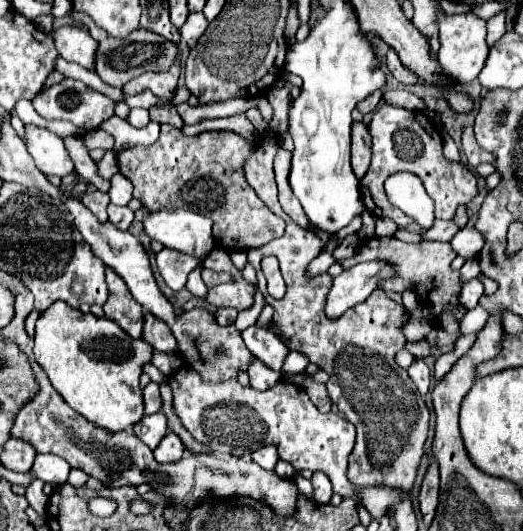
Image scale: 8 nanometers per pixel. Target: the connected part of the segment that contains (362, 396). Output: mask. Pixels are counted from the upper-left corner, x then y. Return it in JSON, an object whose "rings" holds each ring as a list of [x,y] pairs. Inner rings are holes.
{"rings":[[[262,137],[242,167],[244,177],[256,195],[272,213],[286,221],[286,231],[280,239],[248,251],[248,261],[258,273],[258,289],[264,295],[264,301],[274,307],[274,325],[280,331],[282,343],[290,351],[308,357],[310,363],[330,375],[326,383],[328,395],[338,411],[342,411],[356,427],[356,445],[348,457],[348,479],[354,481],[356,487],[384,485],[396,487],[406,495],[412,489],[428,433],[428,407],[424,397],[418,393],[416,385],[412,385],[408,373],[394,361],[396,351],[406,343],[400,331],[400,325],[408,321],[406,309],[394,303],[382,289],[376,289],[362,305],[344,313],[344,317],[336,321],[324,317],[324,297],[332,287],[332,279],[328,273],[318,275],[316,279],[306,279],[306,265],[322,251],[324,241],[298,227],[282,211],[272,169],[276,151],[278,137]],[[264,255],[274,255],[280,261],[282,277],[286,281],[286,295],[280,301],[266,293],[266,279],[260,269]]]}

